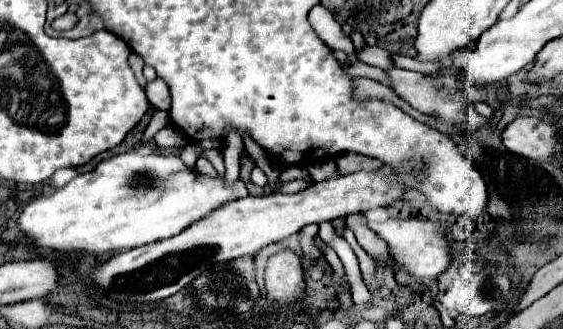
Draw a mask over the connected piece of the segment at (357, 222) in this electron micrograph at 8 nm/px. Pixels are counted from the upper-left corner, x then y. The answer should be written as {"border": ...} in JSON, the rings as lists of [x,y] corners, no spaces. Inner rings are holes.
{"border":[[[364,213],[352,214],[346,217],[346,225],[354,232],[356,240],[371,256],[371,258],[375,258],[377,262],[381,262],[381,264],[387,264],[389,260],[389,256],[387,256],[387,246],[383,244],[383,240],[373,232],[373,230],[369,230],[364,222],[364,218],[361,216],[365,216]]]}

